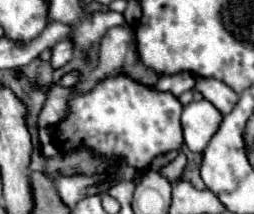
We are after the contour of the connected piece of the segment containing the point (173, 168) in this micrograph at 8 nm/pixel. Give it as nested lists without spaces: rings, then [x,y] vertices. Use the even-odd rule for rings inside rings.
[[[179,153],[171,163],[163,165],[163,167],[159,169],[159,173],[161,173],[169,183],[175,183],[175,181],[177,181],[177,177],[181,175],[183,167],[185,167],[185,155],[183,155],[183,153]]]

